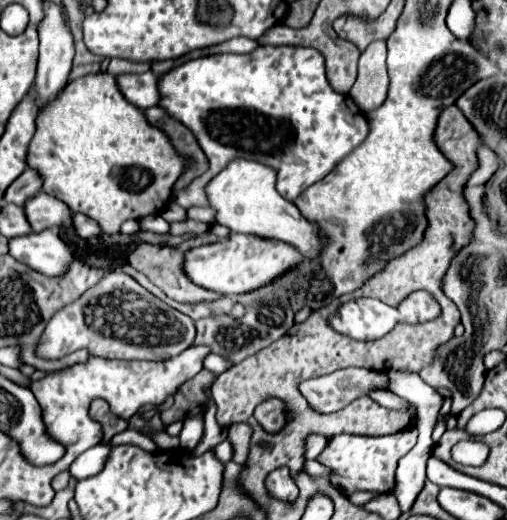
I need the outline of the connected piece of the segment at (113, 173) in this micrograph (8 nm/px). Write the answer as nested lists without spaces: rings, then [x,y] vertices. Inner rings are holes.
[[[88,73],[88,75],[80,77],[80,79],[70,81],[60,91],[58,97],[54,97],[52,101],[48,101],[48,105],[42,107],[42,111],[36,117],[36,123],[38,123],[38,129],[36,129],[34,139],[30,141],[26,161],[28,161],[28,167],[30,169],[34,169],[34,171],[40,173],[40,177],[42,177],[42,191],[48,193],[48,195],[52,195],[52,197],[56,197],[56,199],[60,199],[60,201],[64,201],[72,209],[72,213],[84,213],[90,219],[94,219],[100,225],[102,233],[118,233],[120,231],[120,225],[124,221],[128,221],[128,219],[140,221],[142,217],[146,217],[150,213],[156,213],[158,211],[158,205],[162,205],[170,197],[170,189],[172,189],[174,181],[184,171],[184,159],[178,153],[174,153],[172,143],[168,141],[168,137],[164,137],[164,133],[160,133],[158,129],[152,129],[152,125],[148,125],[144,121],[144,113],[138,107],[134,107],[132,103],[128,103],[124,99],[124,95],[120,95],[118,85],[116,85],[116,79],[110,73]]]

